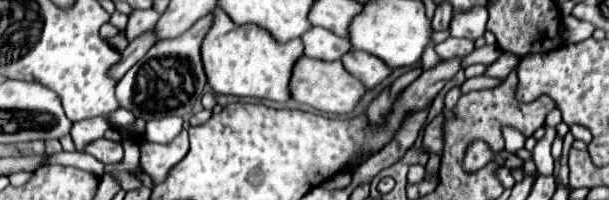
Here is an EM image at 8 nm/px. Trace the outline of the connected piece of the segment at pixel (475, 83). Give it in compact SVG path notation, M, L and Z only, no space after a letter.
M478 76L474 78L468 78L460 88L462 88L462 92L466 94L466 92L470 92L470 90L482 90L482 89L492 89L498 86L503 80L499 80L496 78L489 78L485 76Z

